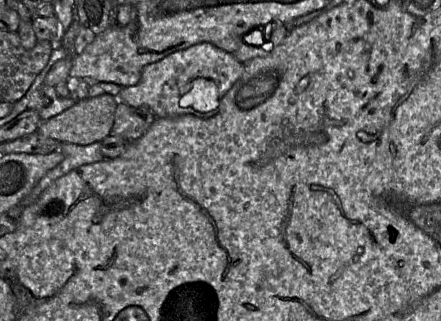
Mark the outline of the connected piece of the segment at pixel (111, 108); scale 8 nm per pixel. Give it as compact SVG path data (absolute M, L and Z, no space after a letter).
M102 94L76 101L73 106L60 114L42 121L37 132L60 143L88 145L94 142L101 142L102 139L111 134L118 101L117 97L110 94Z

